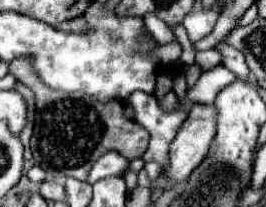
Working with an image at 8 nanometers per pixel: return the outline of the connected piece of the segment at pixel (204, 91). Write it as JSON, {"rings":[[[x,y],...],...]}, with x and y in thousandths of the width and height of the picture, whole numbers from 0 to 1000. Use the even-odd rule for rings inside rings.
{"rings":[[[838,309],[778,338],[756,357],[756,377],[741,386],[741,406],[703,444],[711,483],[726,493],[771,493],[771,502],[801,502],[808,464],[823,435],[838,435],[861,396],[876,396],[891,367],[853,338]]]}

